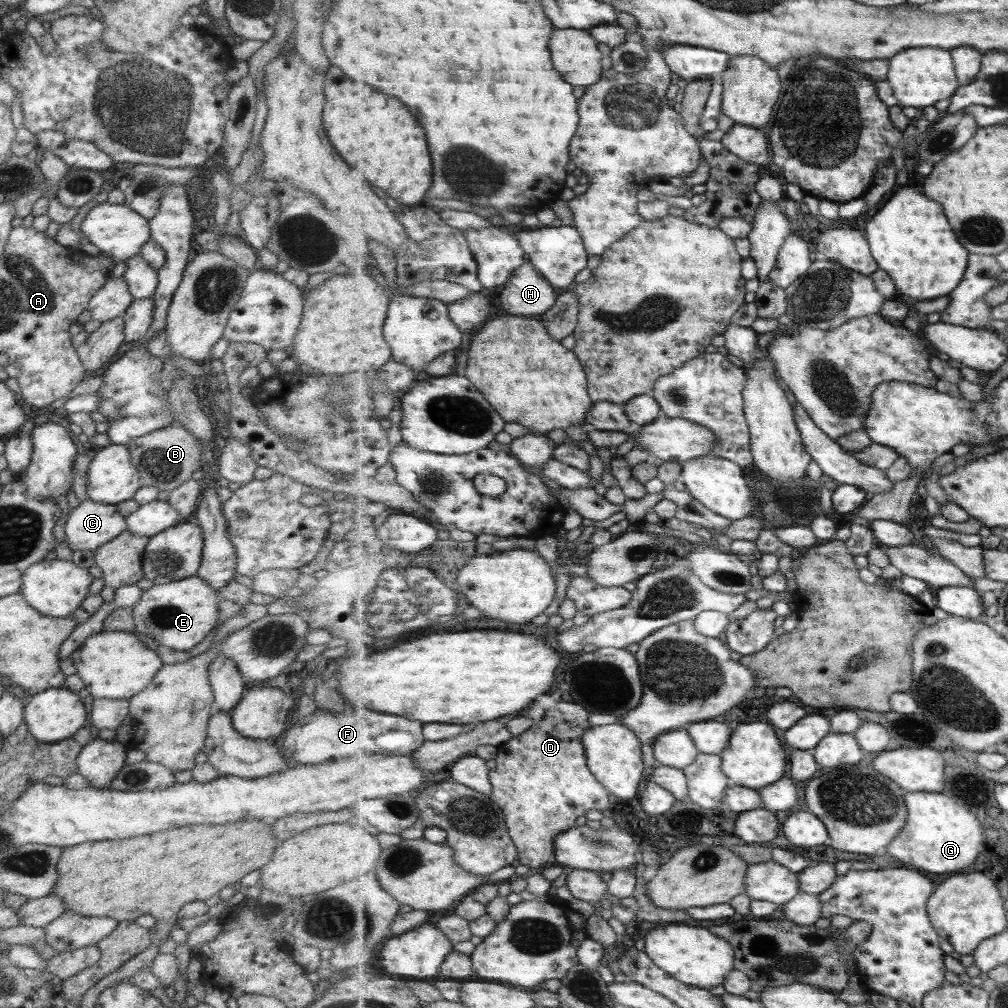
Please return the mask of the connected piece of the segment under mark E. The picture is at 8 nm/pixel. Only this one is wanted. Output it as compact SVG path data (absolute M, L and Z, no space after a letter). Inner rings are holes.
M193 575L142 590L132 606L134 632L151 637L161 646L189 651L199 644L217 622L218 593L207 582Z

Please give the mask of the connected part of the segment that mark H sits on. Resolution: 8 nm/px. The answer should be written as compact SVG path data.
M531 262L523 264L499 294L499 311L509 315L539 317L558 302L559 292Z

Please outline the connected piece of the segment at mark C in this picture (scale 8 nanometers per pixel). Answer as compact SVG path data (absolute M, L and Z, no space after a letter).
M85 499L69 510L64 538L72 551L94 551L125 530L125 517L117 512L116 505Z

